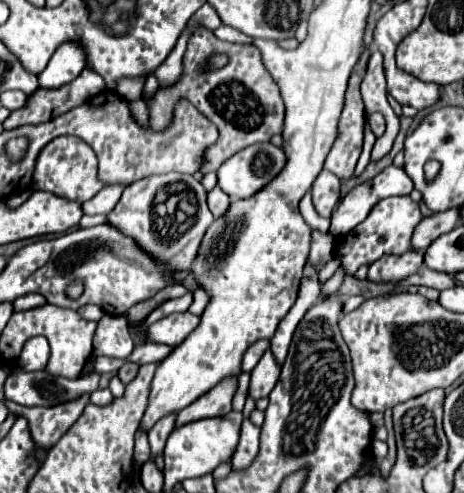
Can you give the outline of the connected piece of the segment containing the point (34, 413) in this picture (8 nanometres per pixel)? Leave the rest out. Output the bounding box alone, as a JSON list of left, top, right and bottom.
[7,395,89,451]

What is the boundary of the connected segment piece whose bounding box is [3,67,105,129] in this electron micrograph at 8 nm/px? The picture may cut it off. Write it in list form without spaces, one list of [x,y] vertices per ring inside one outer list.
[[[85,67],[77,79],[71,83],[57,87],[57,89],[43,89],[39,87],[35,93],[29,95],[29,103],[23,109],[13,111],[5,121],[3,127],[19,127],[19,125],[37,125],[49,121],[69,109],[83,105],[87,99],[99,95],[105,89],[105,81],[101,75]]]

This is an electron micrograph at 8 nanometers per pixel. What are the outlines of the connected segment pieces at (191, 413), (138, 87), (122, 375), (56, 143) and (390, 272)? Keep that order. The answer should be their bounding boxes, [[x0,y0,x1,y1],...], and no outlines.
[[175,377,237,427],[117,77,145,101],[118,362,139,385],[35,135,103,203],[367,249,423,281]]

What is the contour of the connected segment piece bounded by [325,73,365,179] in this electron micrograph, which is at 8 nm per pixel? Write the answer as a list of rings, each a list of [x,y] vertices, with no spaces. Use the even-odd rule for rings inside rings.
[[[353,73],[345,93],[345,107],[337,125],[337,139],[325,159],[325,169],[339,179],[347,179],[353,175],[357,159],[361,155],[365,109],[359,95],[359,83],[361,75]]]

